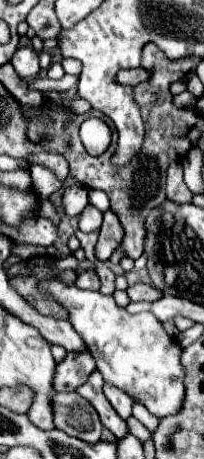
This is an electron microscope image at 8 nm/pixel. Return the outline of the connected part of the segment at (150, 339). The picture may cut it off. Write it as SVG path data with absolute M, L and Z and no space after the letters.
M48 281L46 291L68 309L70 323L86 341L86 347L96 359L96 369L102 373L106 383L126 391L160 419L182 409L182 401L186 397L186 369L182 369L180 361L182 347L166 333L164 325L152 313L130 315L126 309L116 305L114 295L82 291L60 281Z

